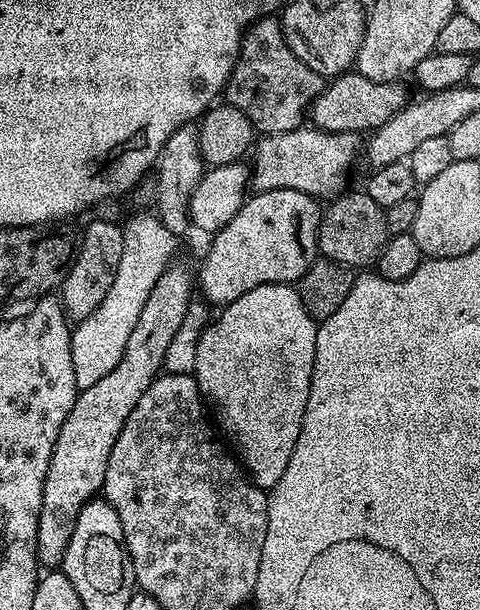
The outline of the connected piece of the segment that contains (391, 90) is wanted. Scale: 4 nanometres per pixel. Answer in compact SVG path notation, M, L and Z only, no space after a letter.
M359 73L337 75L325 86L310 108L310 123L317 131L334 133L368 133L381 127L394 113L401 111L410 101L410 94L400 81L375 83Z

